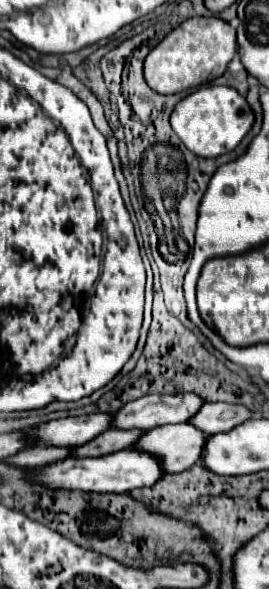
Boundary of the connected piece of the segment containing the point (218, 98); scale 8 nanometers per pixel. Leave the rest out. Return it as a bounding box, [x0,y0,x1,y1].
[171,87,253,157]

